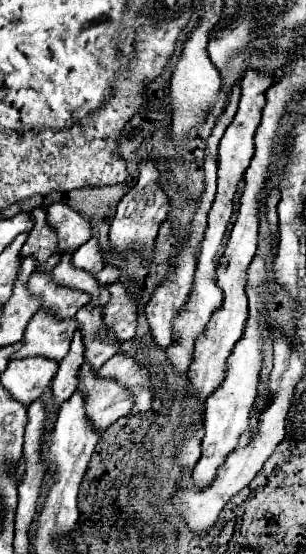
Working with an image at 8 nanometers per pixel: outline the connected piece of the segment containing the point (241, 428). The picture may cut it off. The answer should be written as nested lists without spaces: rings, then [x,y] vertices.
[[[255,257],[251,267],[249,267],[249,283],[247,283],[247,297],[249,297],[249,319],[245,323],[245,331],[241,335],[241,341],[235,343],[227,365],[225,365],[225,379],[219,385],[219,389],[215,389],[207,401],[205,401],[205,437],[201,443],[203,455],[199,459],[199,463],[193,469],[193,481],[199,487],[205,487],[213,481],[217,469],[221,467],[221,463],[225,461],[225,457],[237,447],[239,437],[245,433],[245,429],[249,427],[249,413],[253,409],[253,401],[257,397],[257,383],[259,383],[259,369],[261,369],[261,333],[259,333],[259,301],[261,301],[261,287],[267,283],[265,281],[265,271],[267,271],[267,263],[263,257]]]

